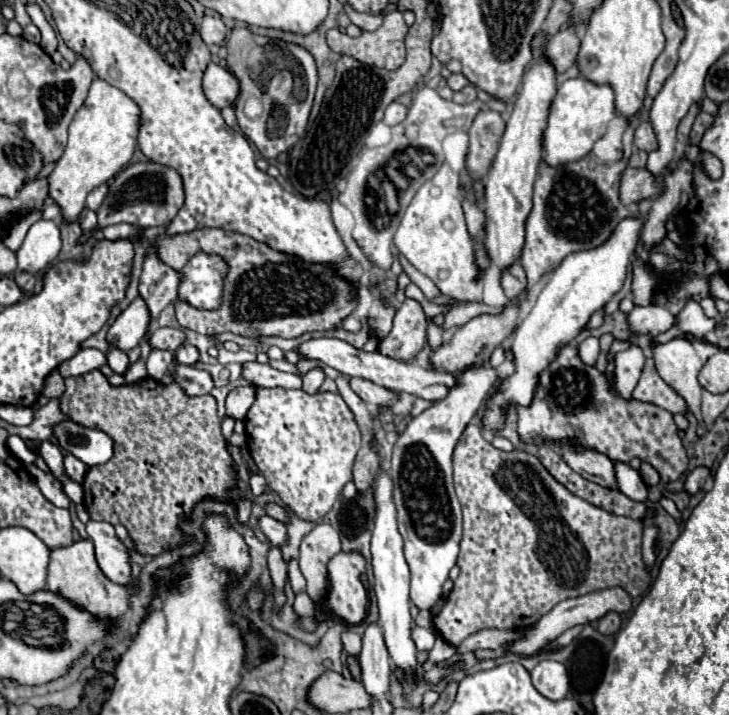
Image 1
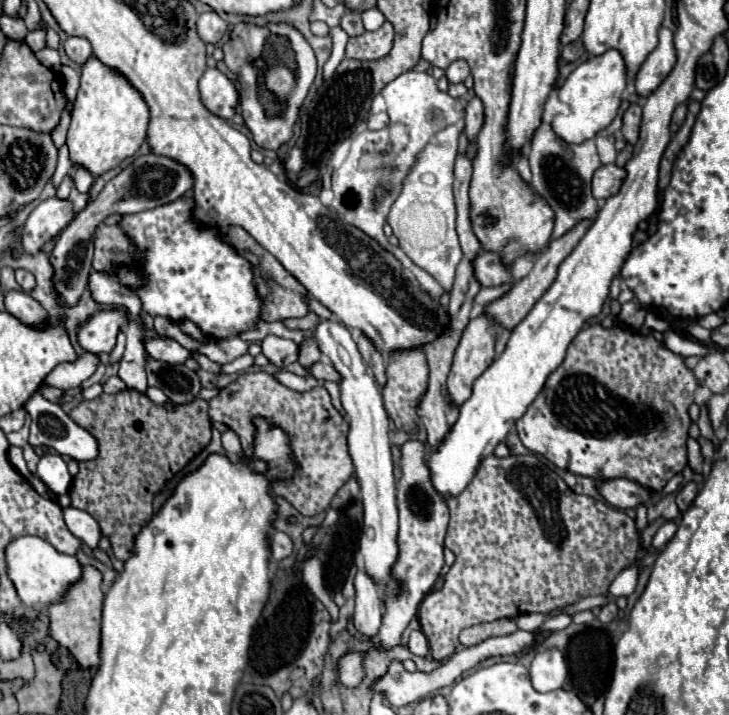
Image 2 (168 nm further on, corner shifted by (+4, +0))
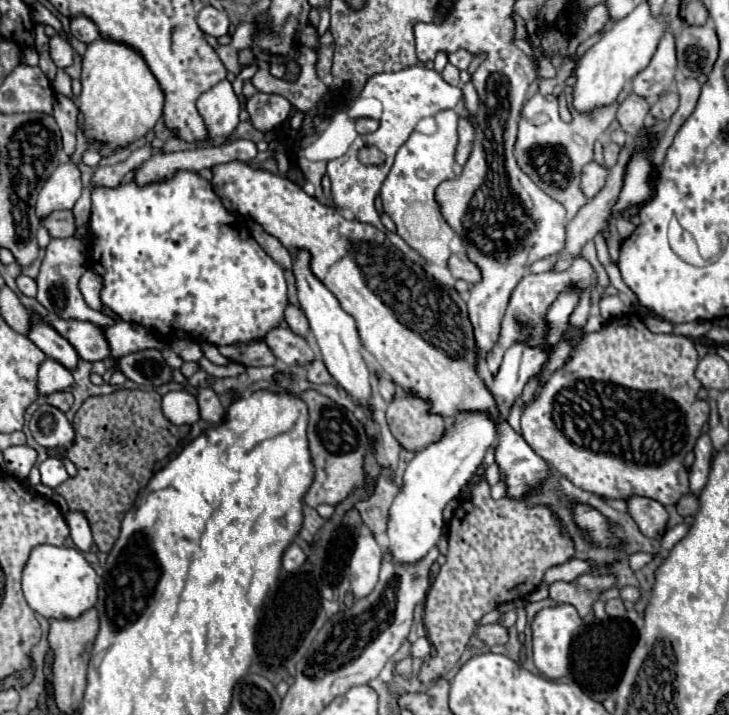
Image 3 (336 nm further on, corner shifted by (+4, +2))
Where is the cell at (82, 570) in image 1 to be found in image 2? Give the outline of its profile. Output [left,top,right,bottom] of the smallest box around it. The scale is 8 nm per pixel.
[49,565,103,667]

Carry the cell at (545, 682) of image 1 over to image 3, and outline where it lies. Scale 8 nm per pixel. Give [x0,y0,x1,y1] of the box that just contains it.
[531,603,583,679]

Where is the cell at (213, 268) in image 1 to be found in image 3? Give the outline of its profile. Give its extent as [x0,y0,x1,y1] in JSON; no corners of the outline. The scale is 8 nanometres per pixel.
[87,171,287,347]

